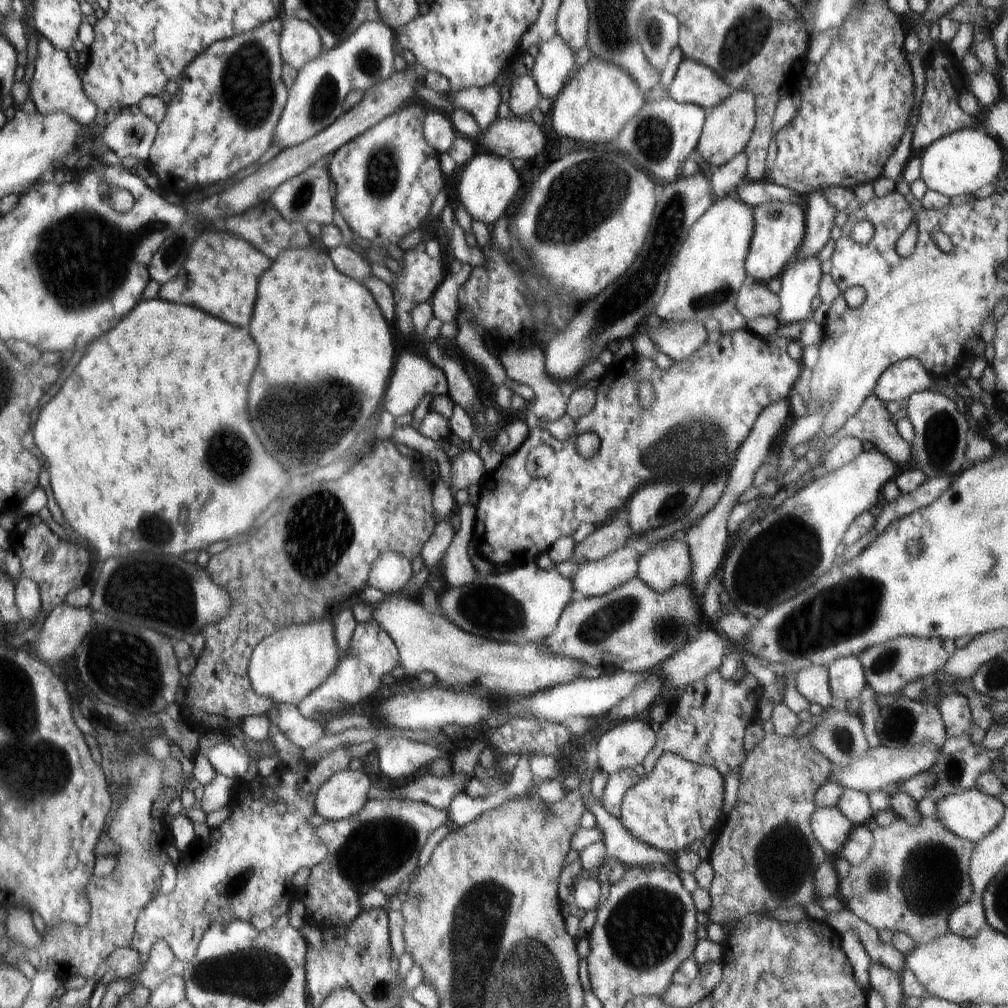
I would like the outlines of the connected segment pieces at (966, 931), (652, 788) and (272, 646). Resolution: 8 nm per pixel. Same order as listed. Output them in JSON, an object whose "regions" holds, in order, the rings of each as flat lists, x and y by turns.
{"regions":[[[972,899,957,907,948,918,949,931,960,937,976,937,986,928,987,921,980,900]],[[673,753,662,754,653,771,628,788,619,820,645,844,677,854,713,831,723,814,724,782,716,768,683,760]],[[326,619,312,624,289,625,266,636,254,647,248,664,250,686,256,696,270,698,273,705,296,706,336,670,341,652,336,646,334,625]]]}

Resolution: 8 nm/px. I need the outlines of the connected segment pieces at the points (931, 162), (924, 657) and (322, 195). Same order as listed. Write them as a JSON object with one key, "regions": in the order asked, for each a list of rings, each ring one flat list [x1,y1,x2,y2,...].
{"regions":[[[964,129,944,136,924,149,920,158,921,178,929,190,948,199,961,194,971,197,982,186,998,183,998,172,1006,166,1003,157,996,139,986,129]],[[897,637,896,639,864,649,857,657,863,667,865,682,877,695,890,696,919,679,924,679,942,670,947,659,956,650,955,642,941,637]],[[312,165,294,178,280,184,272,192,270,202,288,222,301,222,304,225,307,225,308,222,332,225,334,222,332,219,334,218,334,204,329,190,330,177,327,169]]]}

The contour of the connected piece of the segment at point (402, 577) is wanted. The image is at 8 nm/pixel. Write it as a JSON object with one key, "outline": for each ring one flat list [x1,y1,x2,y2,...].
{"outline":[[387,551,372,564,367,584,389,596,402,591,413,576,411,560]]}

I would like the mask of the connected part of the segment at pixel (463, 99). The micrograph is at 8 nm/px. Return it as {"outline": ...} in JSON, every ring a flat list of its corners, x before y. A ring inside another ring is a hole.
{"outline":[[496,83,486,87,464,88,458,92,449,91,448,98,452,104,448,110,448,116,454,110,462,108,474,117,481,132,486,132,498,120,497,114,502,101,502,94,500,94,500,86]]}

